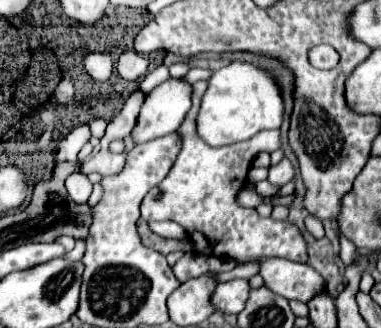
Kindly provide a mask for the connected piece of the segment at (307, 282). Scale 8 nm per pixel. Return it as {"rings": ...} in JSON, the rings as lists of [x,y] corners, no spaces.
{"rings":[[[265,258],[257,260],[257,264],[265,286],[287,300],[307,302],[325,284],[321,274],[309,264],[291,262],[285,258]]]}

